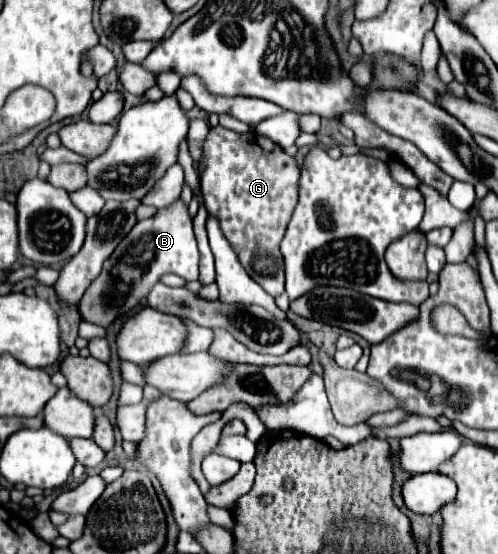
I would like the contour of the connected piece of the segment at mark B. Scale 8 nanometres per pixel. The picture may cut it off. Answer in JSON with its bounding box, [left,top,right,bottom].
[77,200,199,328]

